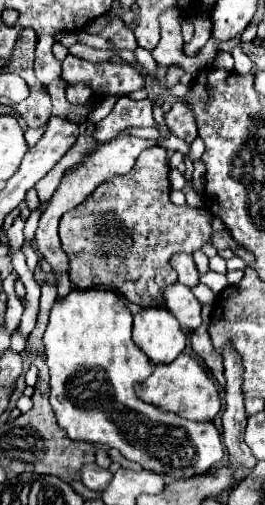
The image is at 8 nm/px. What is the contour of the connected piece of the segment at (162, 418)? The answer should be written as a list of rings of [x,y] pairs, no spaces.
[[[72,289],[60,303],[54,303],[50,321],[44,333],[46,365],[50,369],[50,405],[58,425],[74,441],[100,443],[118,449],[126,459],[140,463],[144,469],[170,475],[174,479],[188,479],[208,473],[224,457],[224,443],[214,423],[194,423],[174,413],[162,411],[136,397],[134,385],[144,381],[154,365],[146,361],[132,341],[132,313],[126,303],[112,291],[80,291]]]

